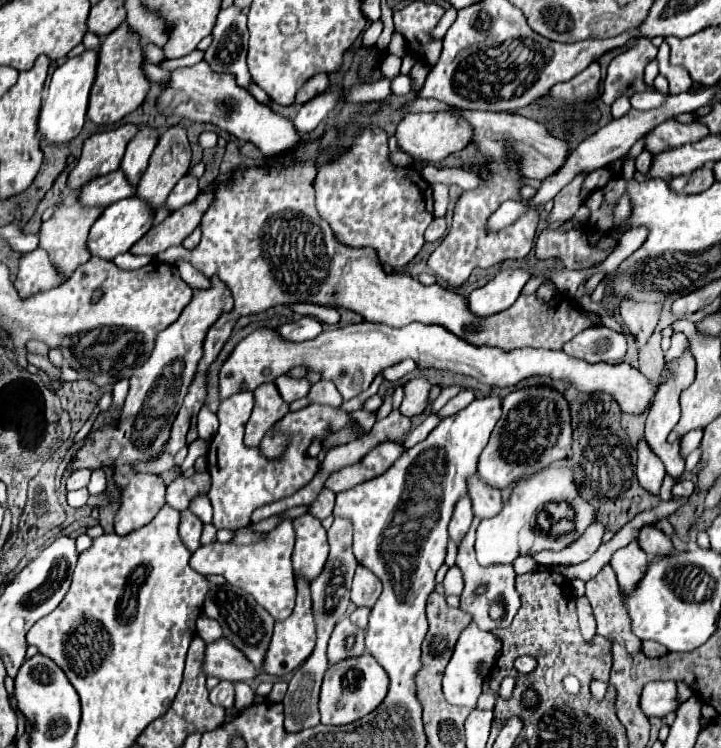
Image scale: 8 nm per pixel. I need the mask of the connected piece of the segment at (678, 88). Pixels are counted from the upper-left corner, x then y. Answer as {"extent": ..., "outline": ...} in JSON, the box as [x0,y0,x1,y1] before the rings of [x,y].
{"extent":[657,43,693,95],"outline":[[[661,43],[657,59],[659,59],[659,73],[663,73],[667,77],[667,81],[669,81],[669,93],[671,95],[687,91],[693,85],[687,69],[683,69],[683,67],[671,67],[669,65],[669,45],[667,43]]]}

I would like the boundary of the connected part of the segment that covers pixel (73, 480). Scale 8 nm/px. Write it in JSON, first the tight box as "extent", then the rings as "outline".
{"extent":[67,469,91,491],"outline":[[[79,469],[79,471],[75,471],[75,473],[67,479],[67,491],[87,487],[89,479],[91,479],[91,469]]]}

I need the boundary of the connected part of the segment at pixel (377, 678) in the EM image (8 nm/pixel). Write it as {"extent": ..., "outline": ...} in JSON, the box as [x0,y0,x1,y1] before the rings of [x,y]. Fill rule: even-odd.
{"extent":[319,653,389,725],"outline":[[[363,653],[361,657],[351,657],[345,661],[339,661],[337,665],[331,665],[325,673],[323,687],[321,687],[321,699],[319,699],[319,711],[321,711],[321,723],[323,725],[347,725],[353,723],[367,713],[375,711],[381,701],[387,695],[389,677],[383,667],[377,665],[377,661]]]}

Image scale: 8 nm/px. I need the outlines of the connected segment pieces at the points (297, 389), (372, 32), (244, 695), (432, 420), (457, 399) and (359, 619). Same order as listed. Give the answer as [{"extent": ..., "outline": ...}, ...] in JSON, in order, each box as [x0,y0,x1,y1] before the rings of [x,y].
[{"extent":[275,375,311,403],"outline":[[[287,375],[277,377],[277,379],[275,379],[275,385],[277,385],[281,397],[283,397],[287,403],[305,397],[307,391],[309,391],[309,387],[311,387],[311,383],[309,383],[307,379],[291,379],[291,377],[287,377]]]},{"extent":[363,21,383,47],"outline":[[[373,21],[373,23],[365,29],[365,33],[363,33],[363,47],[373,47],[373,45],[377,43],[381,31],[383,31],[383,23],[381,23],[381,21]]]},{"extent":[234,682,255,711],"outline":[[[235,682],[235,702],[234,707],[238,711],[253,704],[255,692],[244,682]]]},{"extent":[403,415,441,449],"outline":[[[429,415],[419,427],[415,427],[407,437],[405,437],[405,441],[403,441],[403,445],[409,449],[409,447],[413,447],[415,443],[419,443],[419,441],[423,441],[437,425],[441,423],[441,417],[439,415]]]},{"extent":[439,389,475,417],"outline":[[[463,389],[463,391],[459,391],[453,399],[449,399],[449,401],[447,401],[447,405],[439,411],[439,415],[449,417],[449,415],[453,415],[453,413],[457,413],[457,411],[465,409],[473,399],[475,399],[473,391],[471,391],[471,389]]]},{"extent":[349,607,371,629],"outline":[[[359,607],[359,609],[355,609],[355,611],[349,615],[351,623],[361,625],[361,629],[365,629],[365,627],[367,627],[367,619],[369,619],[369,611],[371,611],[371,609],[367,609],[367,607]]]}]

